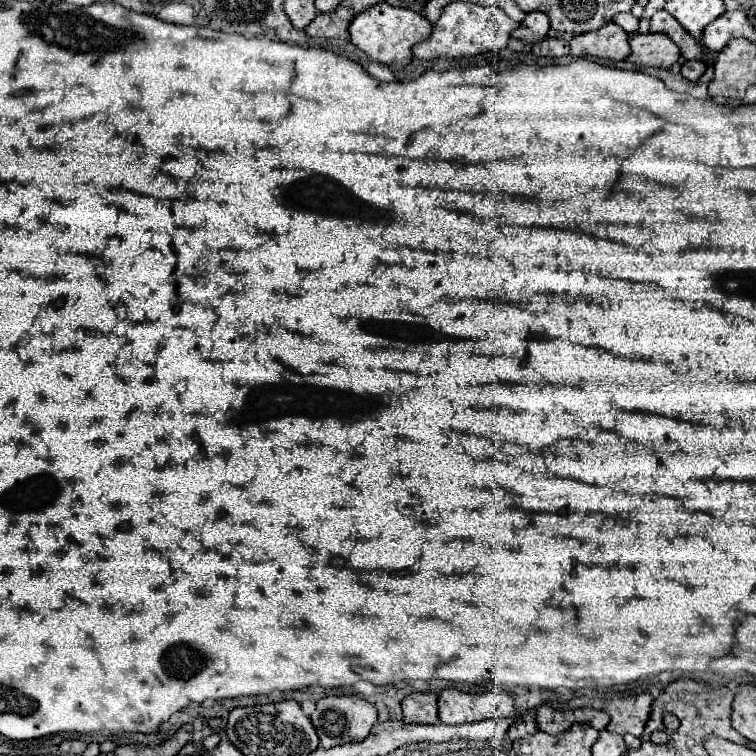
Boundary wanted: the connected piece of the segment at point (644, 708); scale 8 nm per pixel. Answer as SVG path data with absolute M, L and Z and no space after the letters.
M639 695L639 697L619 697L611 699L605 705L605 711L611 715L609 721L609 733L619 733L619 735L635 735L641 737L643 727L649 719L653 699L649 695Z

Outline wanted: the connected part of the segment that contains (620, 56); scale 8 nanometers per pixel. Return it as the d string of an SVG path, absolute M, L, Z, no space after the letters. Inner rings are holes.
M607 23L593 33L573 35L571 55L623 61L629 55L629 35L615 23Z

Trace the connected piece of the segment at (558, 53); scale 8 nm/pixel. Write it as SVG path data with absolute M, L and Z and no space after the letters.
M545 37L543 41L533 45L533 55L541 57L563 57L569 55L569 43L565 39L557 37Z

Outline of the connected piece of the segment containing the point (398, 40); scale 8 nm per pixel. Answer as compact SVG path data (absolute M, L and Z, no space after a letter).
M385 1L371 5L367 11L361 11L349 25L349 41L363 53L367 53L371 59L391 69L403 69L411 61L411 47L417 41L427 39L429 35L431 35L431 23L423 15L411 9L393 7Z

